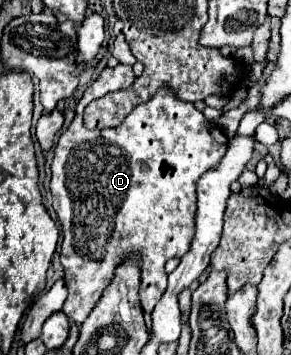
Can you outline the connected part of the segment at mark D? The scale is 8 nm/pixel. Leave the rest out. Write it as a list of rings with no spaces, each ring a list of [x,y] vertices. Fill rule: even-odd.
[[[116,65],[114,69],[106,67],[100,77],[86,89],[84,97],[78,101],[76,117],[72,125],[60,135],[54,161],[52,161],[52,179],[50,179],[50,193],[52,193],[52,207],[62,223],[62,251],[60,261],[64,265],[64,279],[68,281],[68,299],[64,303],[64,313],[74,321],[82,323],[90,311],[94,309],[96,301],[100,299],[104,287],[112,281],[112,273],[116,265],[124,259],[128,251],[142,251],[142,285],[140,285],[140,301],[144,311],[152,311],[154,305],[160,301],[168,275],[164,273],[164,265],[172,257],[184,257],[188,253],[190,243],[194,239],[194,217],[196,217],[196,181],[208,173],[210,169],[218,167],[226,155],[228,137],[218,127],[210,123],[202,111],[194,107],[190,101],[182,101],[176,97],[172,87],[160,87],[150,101],[134,107],[134,111],[122,121],[122,125],[114,129],[90,131],[82,123],[84,107],[104,97],[110,91],[130,87],[134,81],[132,67]]]

